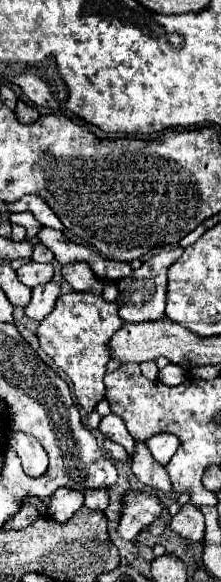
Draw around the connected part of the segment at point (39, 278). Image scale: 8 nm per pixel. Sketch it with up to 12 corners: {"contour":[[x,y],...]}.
{"contour":[[26,263],[18,269],[18,279],[26,287],[52,281],[54,267]]}

